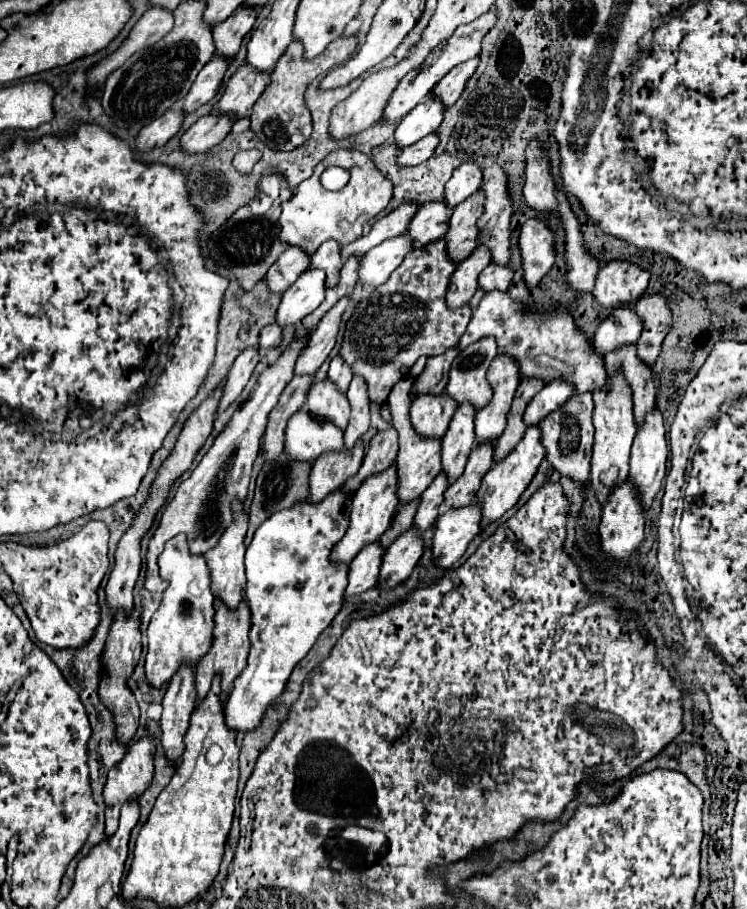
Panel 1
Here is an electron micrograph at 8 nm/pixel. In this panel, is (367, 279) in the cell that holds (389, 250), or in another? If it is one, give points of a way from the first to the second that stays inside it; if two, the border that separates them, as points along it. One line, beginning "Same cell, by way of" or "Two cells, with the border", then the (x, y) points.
Same cell, by way of (372, 262)

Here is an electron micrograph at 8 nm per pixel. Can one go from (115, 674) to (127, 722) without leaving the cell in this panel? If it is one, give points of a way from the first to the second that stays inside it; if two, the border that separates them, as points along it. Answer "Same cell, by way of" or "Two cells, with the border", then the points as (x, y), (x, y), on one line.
Same cell, by way of (121, 698)

